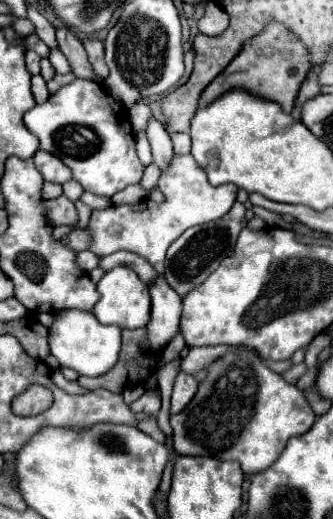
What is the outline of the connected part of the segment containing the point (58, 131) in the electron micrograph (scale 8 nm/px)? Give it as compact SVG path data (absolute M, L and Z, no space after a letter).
M74 79L72 83L64 85L54 95L50 95L48 101L44 101L42 105L36 105L34 109L30 109L24 115L24 123L40 139L40 149L46 151L46 153L52 153L58 159L62 159L72 169L74 179L86 191L90 191L94 195L112 197L114 193L126 189L128 185L136 185L142 179L144 165L138 159L136 149L134 149L134 133L132 133L132 125L128 121L128 113L96 81Z

